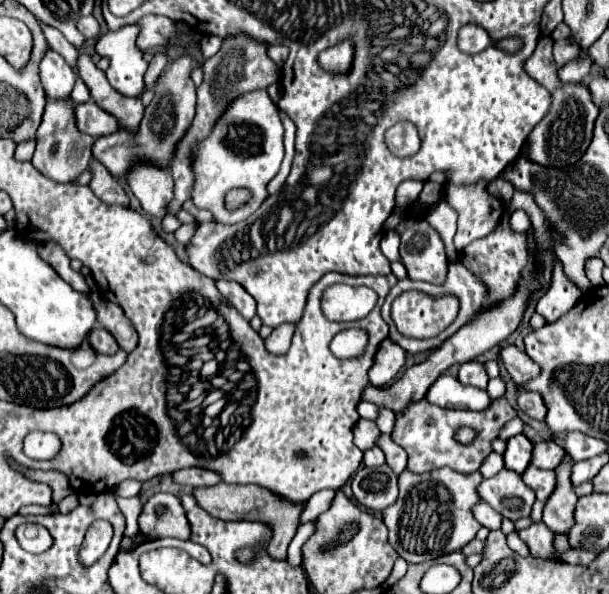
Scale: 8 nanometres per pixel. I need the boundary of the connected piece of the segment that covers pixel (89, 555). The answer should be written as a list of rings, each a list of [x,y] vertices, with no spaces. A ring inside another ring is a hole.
[[[96,520],[86,536],[79,551],[79,562],[84,566],[91,566],[108,550],[112,540],[112,526],[106,520]]]

